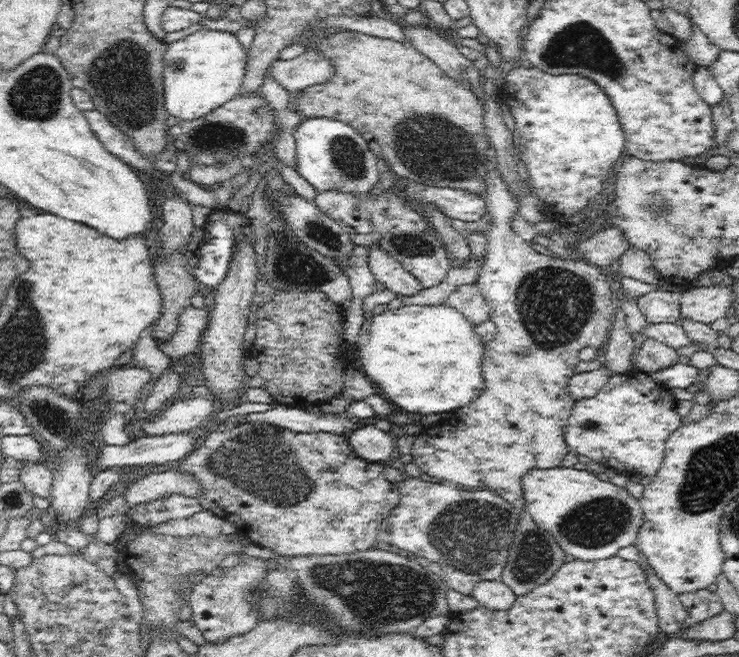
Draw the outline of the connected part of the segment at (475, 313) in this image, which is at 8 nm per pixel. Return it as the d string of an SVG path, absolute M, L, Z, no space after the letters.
M477 283L456 287L447 298L450 307L472 321L472 326L483 323L489 318L490 305L484 299Z

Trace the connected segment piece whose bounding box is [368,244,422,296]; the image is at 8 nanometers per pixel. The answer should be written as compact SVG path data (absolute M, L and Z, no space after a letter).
M379 244L370 247L368 266L374 278L396 295L410 296L422 290L418 279Z

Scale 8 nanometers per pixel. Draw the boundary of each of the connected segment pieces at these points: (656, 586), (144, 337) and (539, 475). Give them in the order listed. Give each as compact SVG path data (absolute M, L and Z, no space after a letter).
M649 565L645 566L644 575L646 583L654 593L656 612L659 618L659 628L665 633L678 633L681 624L688 616L688 611L679 599L679 595L672 591L656 575L656 572Z
M154 324L141 330L139 340L134 346L132 361L140 367L150 370L152 378L158 378L164 369L167 369L172 358L160 350L159 343L154 337Z
M576 468L533 469L522 480L525 506L522 514L528 514L540 527L552 532L556 543L564 552L575 559L600 560L618 554L620 548L635 544L637 532L644 520L644 512L639 500L628 493L626 488L619 488L612 482L603 482L593 473Z

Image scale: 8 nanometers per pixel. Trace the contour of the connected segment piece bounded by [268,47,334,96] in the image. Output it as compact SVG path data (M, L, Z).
M309 47L295 58L276 60L270 66L268 73L295 96L306 88L328 82L334 74L334 65L324 53Z

